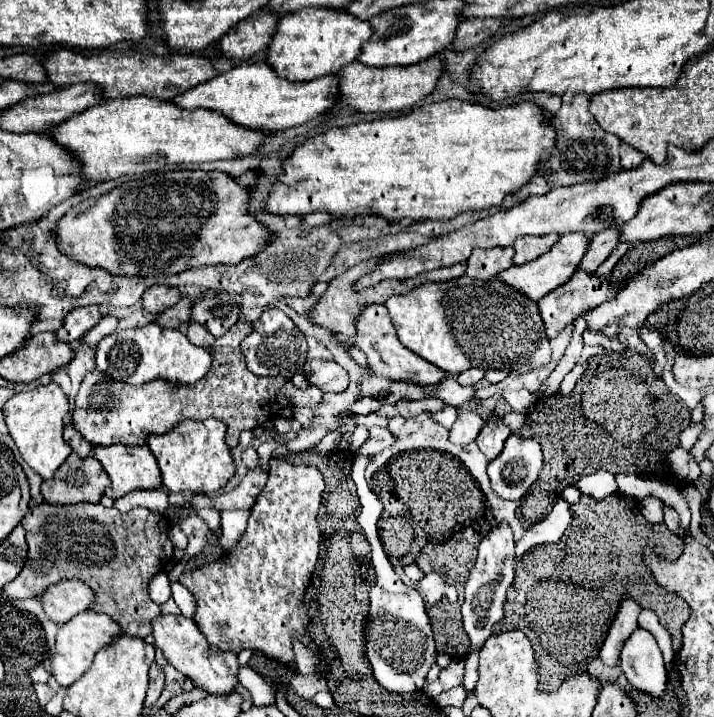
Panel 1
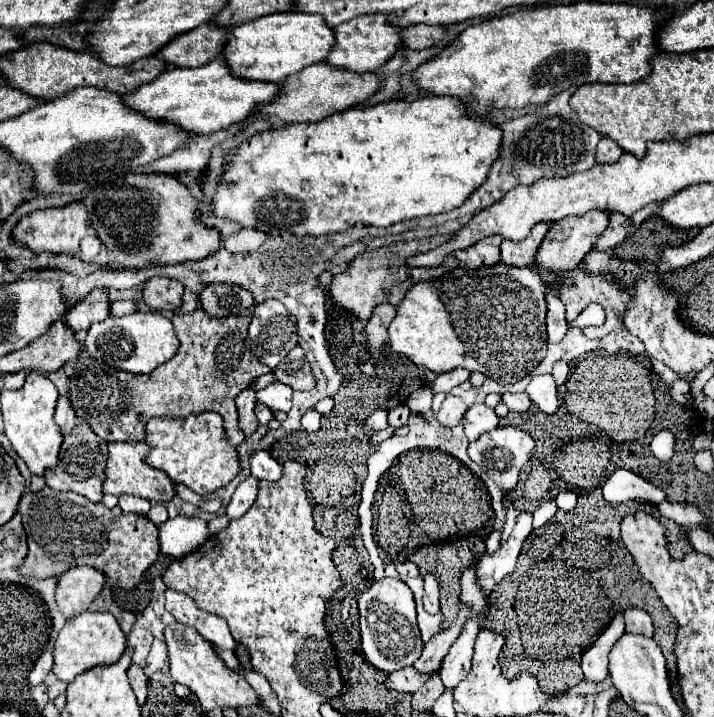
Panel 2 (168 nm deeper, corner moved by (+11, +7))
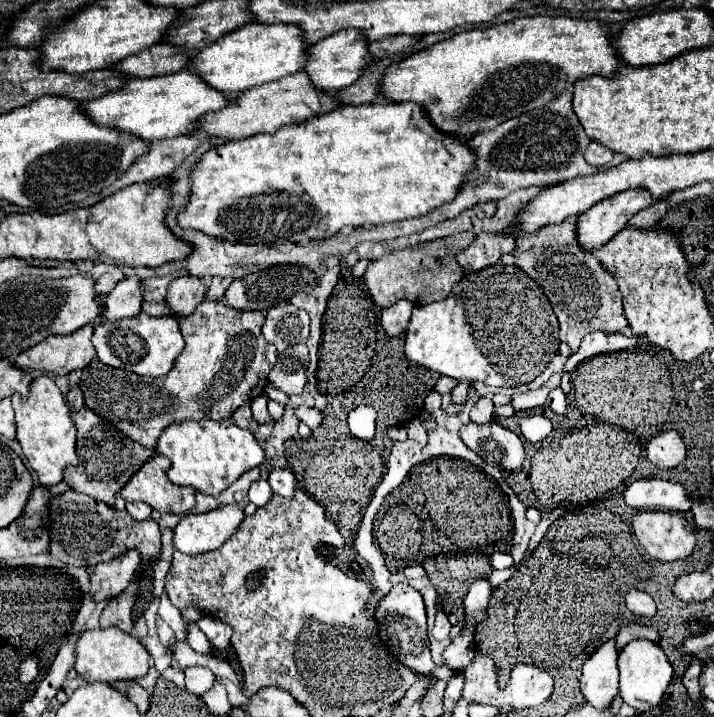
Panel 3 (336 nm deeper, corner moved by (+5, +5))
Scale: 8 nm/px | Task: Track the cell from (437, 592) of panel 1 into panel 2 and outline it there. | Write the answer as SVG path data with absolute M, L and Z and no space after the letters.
M432 574L424 576L424 610L428 614L438 614L440 606L438 606L438 578Z

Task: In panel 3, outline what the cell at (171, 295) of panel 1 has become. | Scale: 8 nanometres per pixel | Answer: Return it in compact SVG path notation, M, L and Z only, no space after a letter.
M178 276L168 286L166 304L176 316L188 316L204 300L204 294L206 294L206 286L202 284L200 278Z

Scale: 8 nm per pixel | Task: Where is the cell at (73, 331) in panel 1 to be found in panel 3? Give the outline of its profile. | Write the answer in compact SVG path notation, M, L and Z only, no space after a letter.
M124 278L116 284L116 288L104 298L102 304L102 322L112 322L120 318L130 318L140 312L142 304L142 286L138 278Z

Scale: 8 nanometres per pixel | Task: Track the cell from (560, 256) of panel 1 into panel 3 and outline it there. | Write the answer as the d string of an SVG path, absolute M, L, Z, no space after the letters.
M646 190L620 192L610 200L602 200L594 204L594 208L578 216L578 222L576 222L578 244L588 252L602 248L606 242L612 240L614 234L618 234L626 226L626 222L638 210L650 204L652 204L652 198Z

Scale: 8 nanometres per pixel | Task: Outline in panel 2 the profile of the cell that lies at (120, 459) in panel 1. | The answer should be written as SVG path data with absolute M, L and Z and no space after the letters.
M114 442L110 444L110 458L108 458L108 466L106 466L106 482L104 482L104 494L114 494L114 496L140 496L146 498L150 502L160 502L166 504L176 496L176 488L174 482L162 472L156 470L152 466L146 464L146 456L148 456L150 446L146 442L140 444L132 444L132 442Z

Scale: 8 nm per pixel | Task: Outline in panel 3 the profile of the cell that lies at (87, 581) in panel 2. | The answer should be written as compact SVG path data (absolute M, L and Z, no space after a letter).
M126 552L116 560L110 560L106 564L96 564L90 568L90 594L92 600L104 602L112 596L118 596L134 576L138 568L140 556L138 552Z

